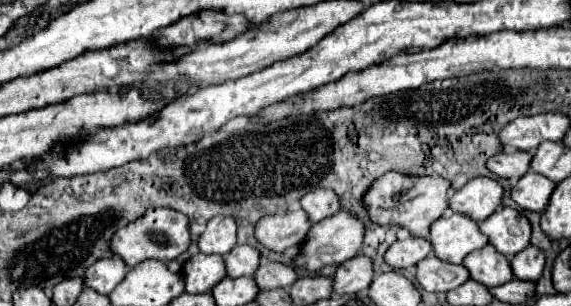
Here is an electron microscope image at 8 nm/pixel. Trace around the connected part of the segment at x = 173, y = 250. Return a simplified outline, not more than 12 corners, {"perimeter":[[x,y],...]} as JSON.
{"perimeter":[[147,209],[111,239],[133,267],[173,261],[191,245],[187,215]]}

